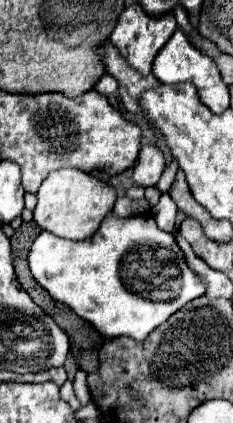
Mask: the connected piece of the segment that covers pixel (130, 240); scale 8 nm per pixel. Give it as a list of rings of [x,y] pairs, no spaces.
[[[111,214],[91,238],[79,242],[57,238],[51,232],[41,232],[31,246],[29,268],[33,278],[51,294],[53,300],[69,306],[79,318],[93,324],[93,328],[107,338],[129,336],[133,340],[143,340],[153,328],[167,322],[173,312],[205,292],[203,282],[187,268],[173,234],[159,230],[151,214],[129,218],[117,218]]]

